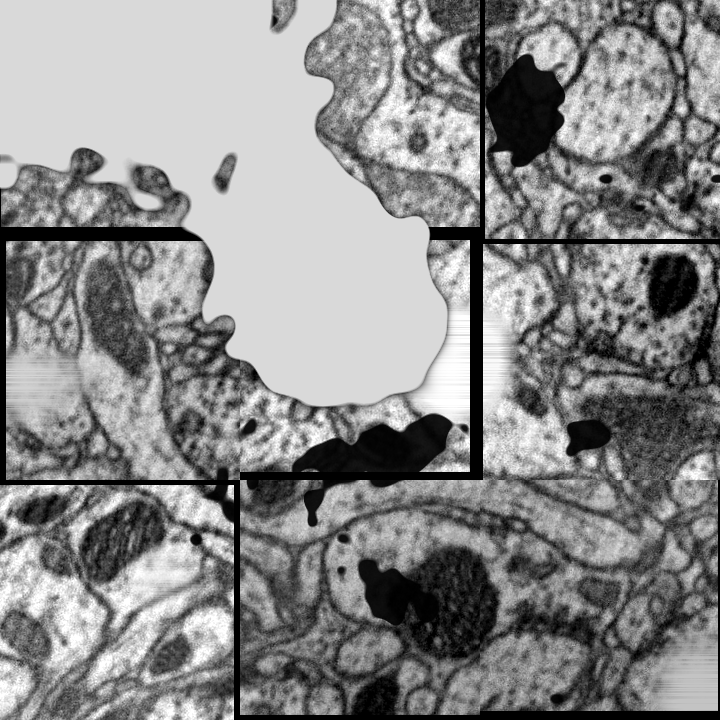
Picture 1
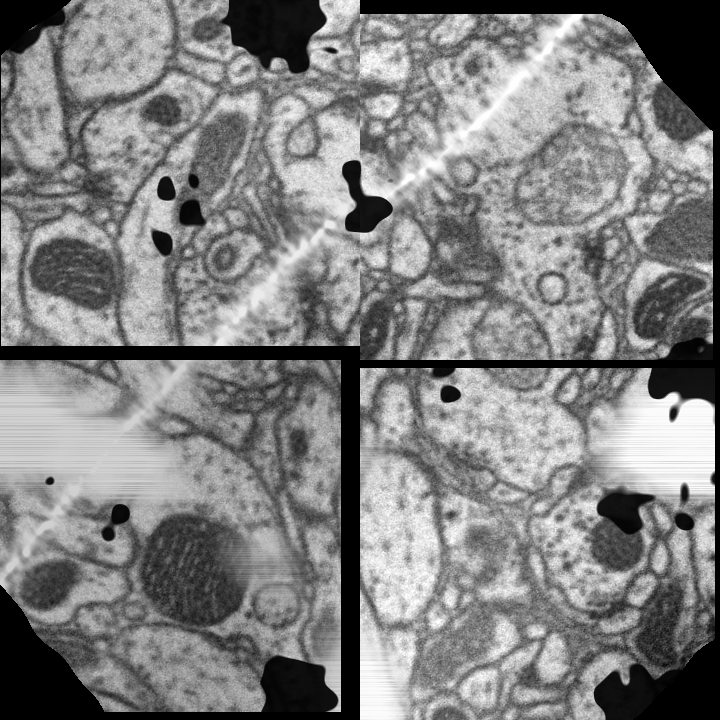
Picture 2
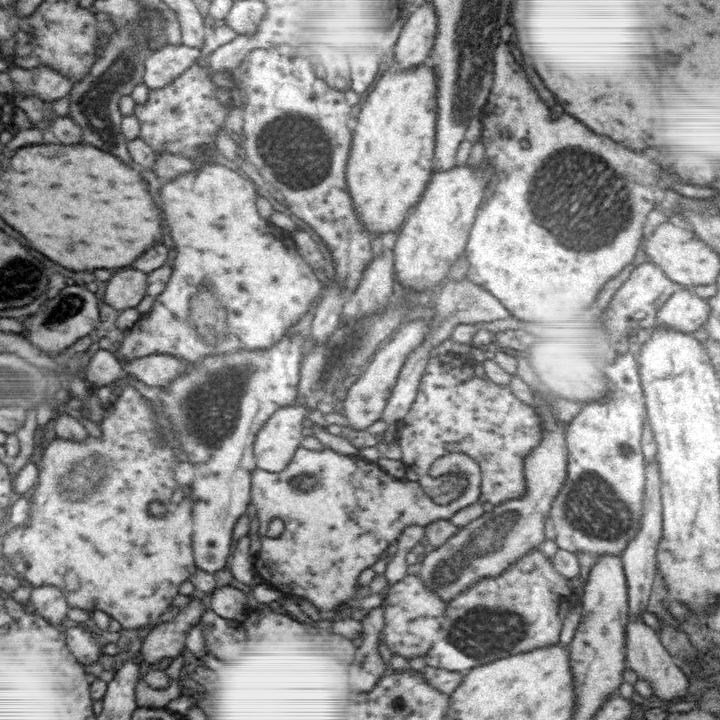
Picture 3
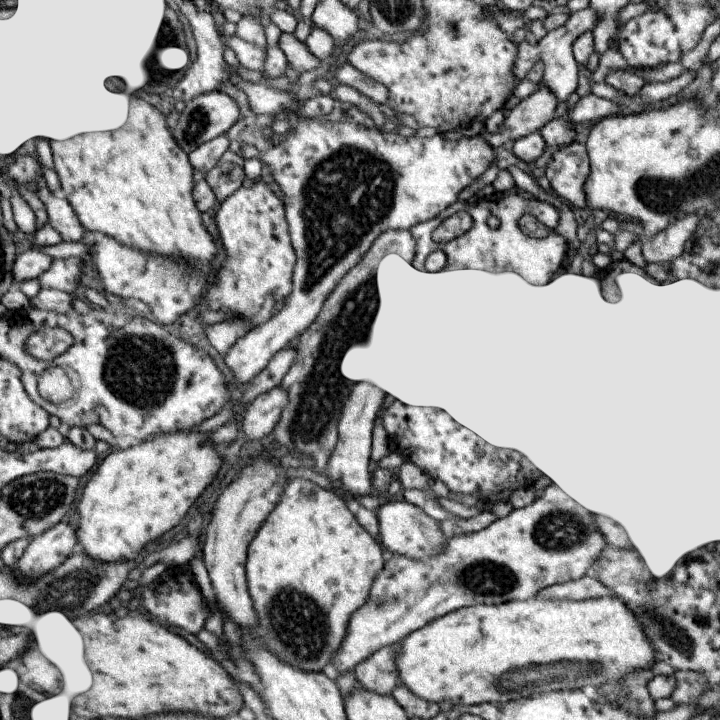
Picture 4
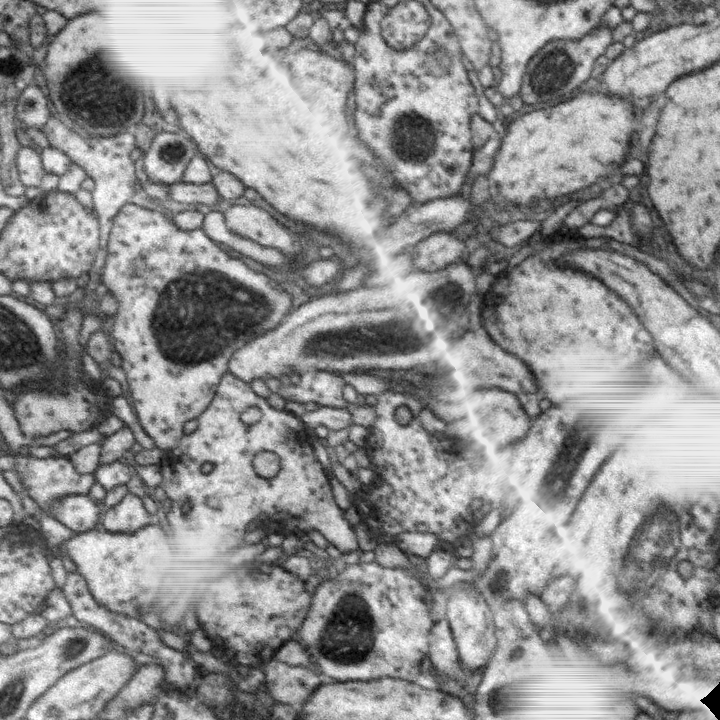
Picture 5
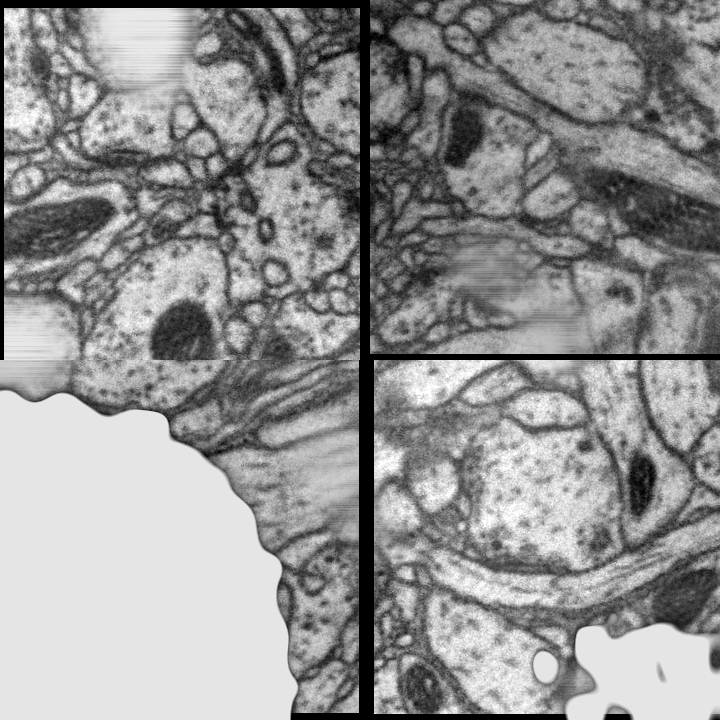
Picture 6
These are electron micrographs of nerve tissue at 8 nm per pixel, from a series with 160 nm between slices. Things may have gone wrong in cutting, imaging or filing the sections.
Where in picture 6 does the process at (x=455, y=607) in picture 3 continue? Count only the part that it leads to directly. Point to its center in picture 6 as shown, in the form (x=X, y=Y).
(x=483, y=149)

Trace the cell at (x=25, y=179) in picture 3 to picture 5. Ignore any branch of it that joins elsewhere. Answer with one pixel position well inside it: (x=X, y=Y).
(x=254, y=116)

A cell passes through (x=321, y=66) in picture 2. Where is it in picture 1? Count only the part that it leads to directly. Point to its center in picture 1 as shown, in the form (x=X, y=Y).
(x=82, y=204)

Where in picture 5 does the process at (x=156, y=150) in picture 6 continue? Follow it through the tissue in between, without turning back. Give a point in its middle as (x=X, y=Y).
(x=47, y=481)

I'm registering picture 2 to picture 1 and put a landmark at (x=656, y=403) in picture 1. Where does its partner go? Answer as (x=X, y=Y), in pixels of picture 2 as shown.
(x=510, y=618)

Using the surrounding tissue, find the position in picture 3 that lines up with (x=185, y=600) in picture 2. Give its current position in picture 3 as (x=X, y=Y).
(x=591, y=168)

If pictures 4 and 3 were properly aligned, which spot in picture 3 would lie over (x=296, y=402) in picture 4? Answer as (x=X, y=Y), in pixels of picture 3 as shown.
(x=378, y=286)

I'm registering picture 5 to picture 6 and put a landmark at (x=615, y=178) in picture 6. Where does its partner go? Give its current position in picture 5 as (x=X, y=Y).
(x=511, y=631)

